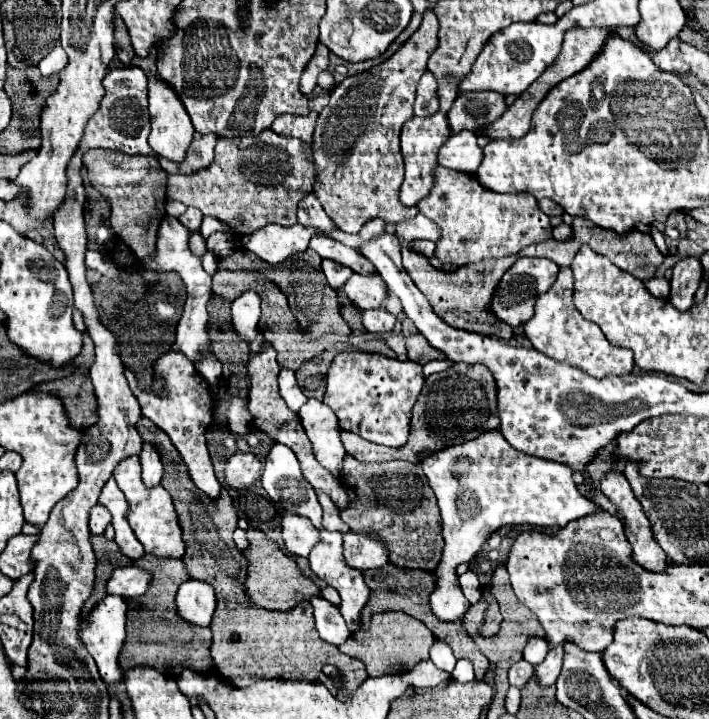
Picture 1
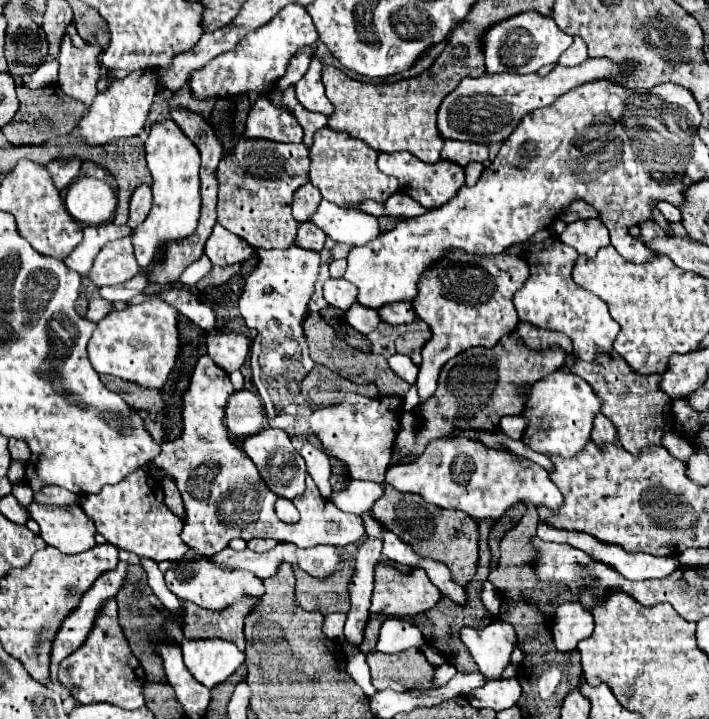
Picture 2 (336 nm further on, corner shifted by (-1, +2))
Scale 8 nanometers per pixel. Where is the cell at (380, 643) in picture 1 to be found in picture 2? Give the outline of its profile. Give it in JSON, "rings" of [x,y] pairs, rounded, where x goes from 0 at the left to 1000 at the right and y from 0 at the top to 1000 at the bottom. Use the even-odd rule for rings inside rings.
{"rings":[[[587,901],[561,910],[519,907],[516,921],[525,935],[525,951],[533,960],[553,957],[559,962],[575,962],[584,951],[604,949],[612,935],[601,921],[601,912]]]}

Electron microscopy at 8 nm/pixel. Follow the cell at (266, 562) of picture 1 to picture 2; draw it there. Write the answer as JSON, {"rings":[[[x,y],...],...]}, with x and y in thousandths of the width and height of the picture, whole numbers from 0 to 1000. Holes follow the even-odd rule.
{"rings":[[[420,784],[412,787],[417,801],[417,823],[415,834],[426,848],[434,851],[491,851],[494,832],[491,832],[491,809],[496,801],[494,790],[477,790],[463,804],[443,804],[434,801],[420,790]]]}

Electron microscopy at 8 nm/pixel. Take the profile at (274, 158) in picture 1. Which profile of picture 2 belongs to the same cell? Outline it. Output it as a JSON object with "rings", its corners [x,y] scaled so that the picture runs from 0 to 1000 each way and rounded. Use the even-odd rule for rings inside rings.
{"rings":[[[336,192],[327,214],[316,217],[305,234],[307,264],[307,312],[333,328],[350,334],[358,345],[403,348],[415,339],[420,309],[412,300],[412,273],[434,250],[437,206],[423,200],[398,200],[384,195]]]}

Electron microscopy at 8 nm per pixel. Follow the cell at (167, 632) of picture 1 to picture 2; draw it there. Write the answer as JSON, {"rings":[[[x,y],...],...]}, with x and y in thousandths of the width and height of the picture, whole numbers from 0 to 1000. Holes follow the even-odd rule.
{"rings":[[[336,834],[327,843],[299,851],[279,846],[271,837],[257,837],[257,873],[260,887],[282,890],[282,887],[313,887],[333,896],[344,904],[344,882],[341,868],[347,851],[358,843],[355,834]]]}

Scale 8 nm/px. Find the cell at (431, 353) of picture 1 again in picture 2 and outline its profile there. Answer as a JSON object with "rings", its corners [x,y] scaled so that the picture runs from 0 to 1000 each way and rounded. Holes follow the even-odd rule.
{"rings":[[[575,462],[575,465],[567,465],[561,467],[559,473],[559,490],[564,492],[573,492],[578,495],[578,501],[584,506],[592,506],[595,498],[592,498],[592,487],[598,484],[598,478],[606,473],[606,462]]]}

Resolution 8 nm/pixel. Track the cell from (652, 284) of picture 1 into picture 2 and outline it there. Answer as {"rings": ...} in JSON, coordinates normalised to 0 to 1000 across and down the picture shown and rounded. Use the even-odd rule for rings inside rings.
{"rings":[[[843,303],[832,306],[812,306],[798,314],[798,320],[790,325],[790,334],[807,345],[815,348],[821,356],[841,356],[846,345],[860,342],[858,320]]]}

